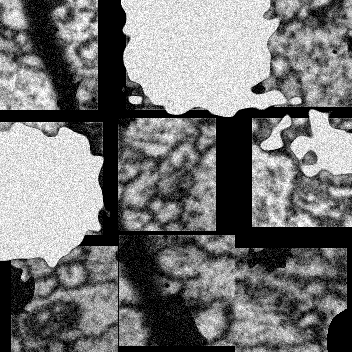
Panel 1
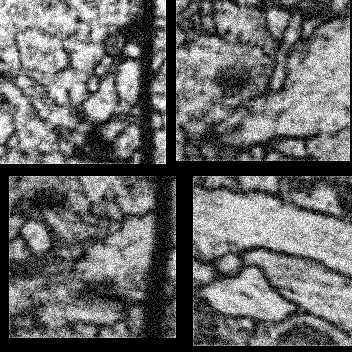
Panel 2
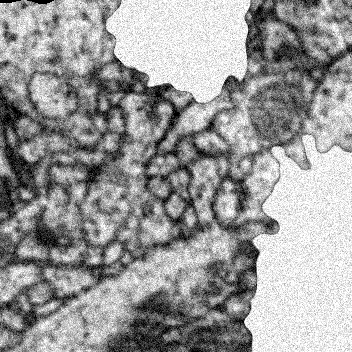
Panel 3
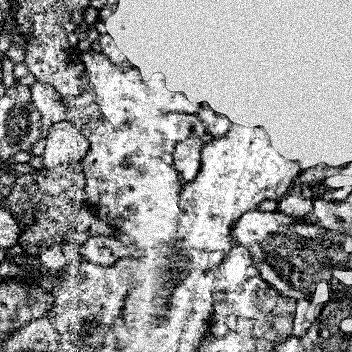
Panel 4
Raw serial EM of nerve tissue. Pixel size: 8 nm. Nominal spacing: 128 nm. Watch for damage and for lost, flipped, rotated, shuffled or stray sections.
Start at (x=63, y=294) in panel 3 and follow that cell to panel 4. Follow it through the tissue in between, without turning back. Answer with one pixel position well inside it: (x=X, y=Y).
(x=104, y=250)

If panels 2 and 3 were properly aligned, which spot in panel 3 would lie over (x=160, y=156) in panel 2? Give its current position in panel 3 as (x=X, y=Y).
(x=224, y=189)

